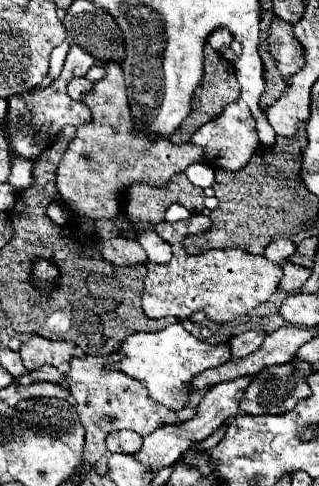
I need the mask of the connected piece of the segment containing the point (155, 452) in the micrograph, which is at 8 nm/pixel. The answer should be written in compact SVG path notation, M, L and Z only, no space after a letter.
M242 376L238 380L230 380L230 382L222 382L222 384L216 384L208 390L208 394L198 402L196 406L196 416L188 422L182 422L178 426L162 426L158 430L154 430L154 434L148 434L144 436L144 446L140 448L140 452L136 454L138 462L142 462L144 466L148 466L150 470L162 470L164 466L170 466L174 464L190 446L202 442L204 438L208 438L218 426L222 426L228 418L232 420L236 414L238 414L238 402L246 390L246 386L252 382L254 376Z

